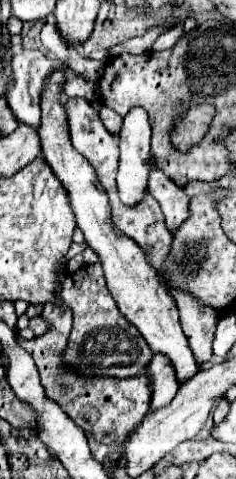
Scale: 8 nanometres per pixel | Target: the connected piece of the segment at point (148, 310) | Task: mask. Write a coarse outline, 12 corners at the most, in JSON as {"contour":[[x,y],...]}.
{"contour":[[65,68],[41,92],[43,156],[69,192],[121,314],[185,384],[199,368],[145,250],[113,226],[73,150]]}

